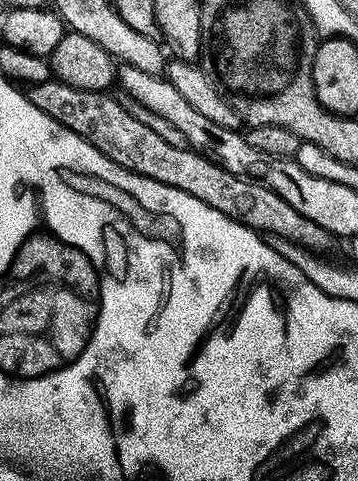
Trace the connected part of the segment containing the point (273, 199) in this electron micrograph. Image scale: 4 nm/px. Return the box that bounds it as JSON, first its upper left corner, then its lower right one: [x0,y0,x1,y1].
[28,76,336,252]

